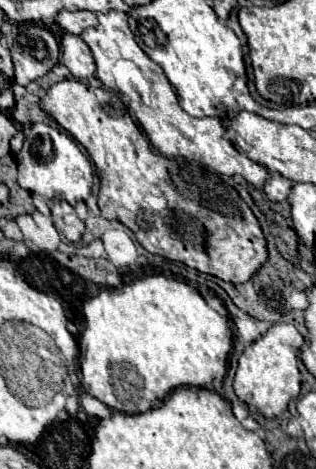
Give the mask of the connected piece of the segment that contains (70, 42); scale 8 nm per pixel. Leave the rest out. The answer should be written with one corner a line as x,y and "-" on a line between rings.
64,34
62,38
62,54
64,54
64,64
72,72
74,78
92,78
96,72
96,64
92,58
92,52
88,44
76,36
76,34

